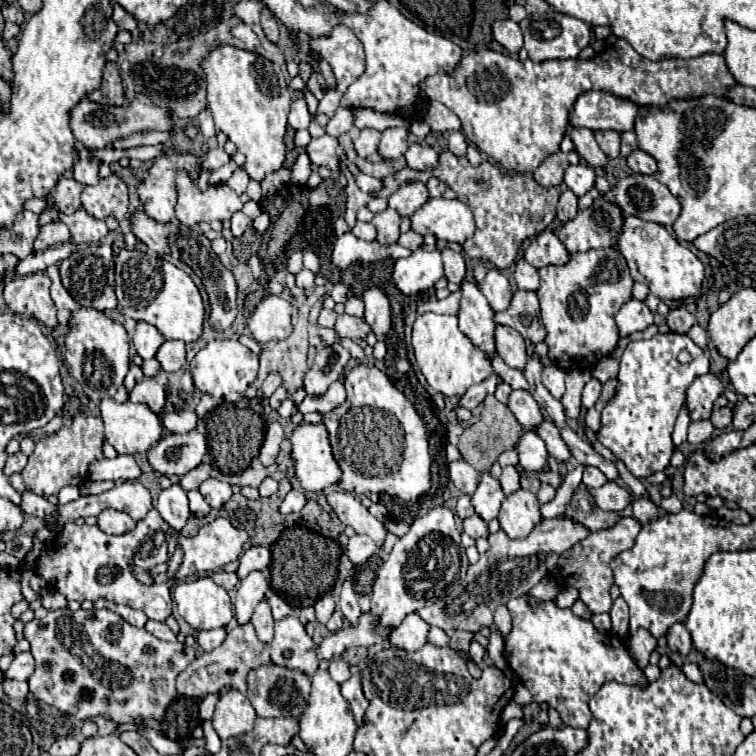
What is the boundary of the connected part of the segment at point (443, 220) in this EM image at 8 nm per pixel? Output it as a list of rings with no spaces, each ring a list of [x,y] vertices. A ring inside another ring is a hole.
[[[427,199],[425,205],[421,205],[413,215],[411,215],[411,229],[419,235],[435,235],[437,239],[445,239],[445,241],[455,241],[455,243],[465,243],[465,239],[469,239],[475,231],[475,221],[471,215],[471,209],[467,205],[463,205],[461,201],[453,199]]]

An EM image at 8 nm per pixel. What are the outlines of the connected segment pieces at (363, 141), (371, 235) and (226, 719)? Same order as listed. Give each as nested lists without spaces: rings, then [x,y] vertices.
[[[367,127],[367,129],[361,129],[359,133],[355,133],[353,145],[355,145],[355,151],[359,153],[359,157],[369,157],[371,153],[375,153],[379,139],[381,139],[381,131],[377,131],[377,129]]]
[[[357,221],[357,225],[351,229],[351,233],[363,241],[375,241],[375,235],[377,235],[377,231],[371,223],[361,223],[361,221]]]
[[[231,689],[225,695],[221,695],[215,707],[213,727],[221,739],[229,739],[251,731],[255,717],[257,715],[251,701],[243,693]]]

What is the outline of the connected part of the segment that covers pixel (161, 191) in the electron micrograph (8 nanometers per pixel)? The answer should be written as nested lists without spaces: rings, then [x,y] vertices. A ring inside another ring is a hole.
[[[169,149],[157,159],[153,159],[147,177],[137,187],[143,211],[159,223],[175,219],[175,203],[177,203],[175,175],[179,171],[187,171],[191,179],[197,181],[201,165],[191,151]]]

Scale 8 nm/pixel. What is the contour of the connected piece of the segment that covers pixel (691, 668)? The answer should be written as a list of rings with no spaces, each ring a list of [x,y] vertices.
[[[685,661],[685,663],[681,665],[681,671],[683,671],[683,673],[685,673],[685,677],[687,677],[687,679],[691,679],[693,683],[703,683],[703,677],[699,675],[699,667],[697,667],[695,663]]]

